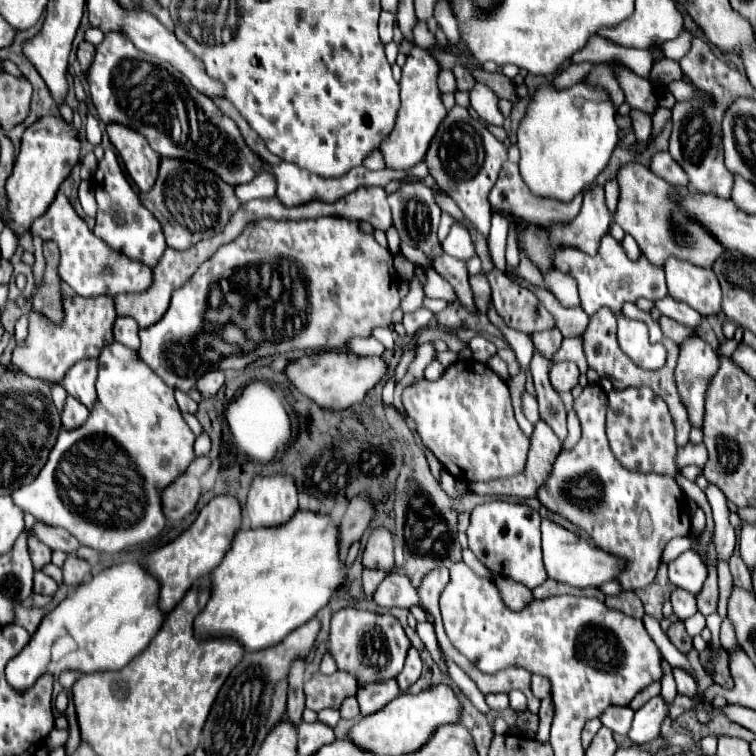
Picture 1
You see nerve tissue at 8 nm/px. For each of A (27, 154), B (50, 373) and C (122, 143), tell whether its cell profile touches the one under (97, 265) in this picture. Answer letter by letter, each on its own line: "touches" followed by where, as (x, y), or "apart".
A: touches (43, 212)
B: touches (94, 296)
C: apart

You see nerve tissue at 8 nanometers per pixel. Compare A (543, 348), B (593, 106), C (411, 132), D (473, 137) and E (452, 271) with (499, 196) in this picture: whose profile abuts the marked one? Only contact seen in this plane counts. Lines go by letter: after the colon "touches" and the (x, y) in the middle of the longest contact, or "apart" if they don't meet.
A: apart
B: touches (531, 190)
C: apart
D: touches (495, 182)
E: apart

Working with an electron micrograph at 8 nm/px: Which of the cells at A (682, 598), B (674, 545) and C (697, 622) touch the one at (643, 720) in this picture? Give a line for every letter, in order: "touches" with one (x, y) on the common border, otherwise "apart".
A: apart
B: apart
C: apart

